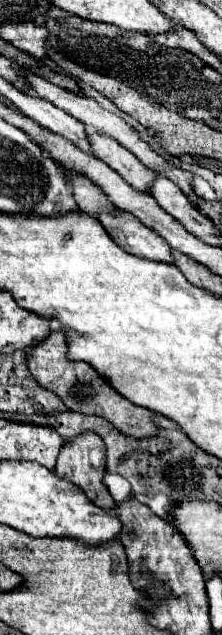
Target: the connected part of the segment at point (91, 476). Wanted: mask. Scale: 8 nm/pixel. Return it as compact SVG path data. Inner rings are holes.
M80 434L76 436L72 442L64 444L60 456L58 456L58 462L56 462L56 468L54 468L56 476L60 478L66 478L68 482L76 484L80 490L84 490L84 494L100 508L104 510L110 510L114 508L114 500L108 492L108 488L102 484L102 476L106 474L106 448L104 448L104 442L100 440L100 436L96 434Z

